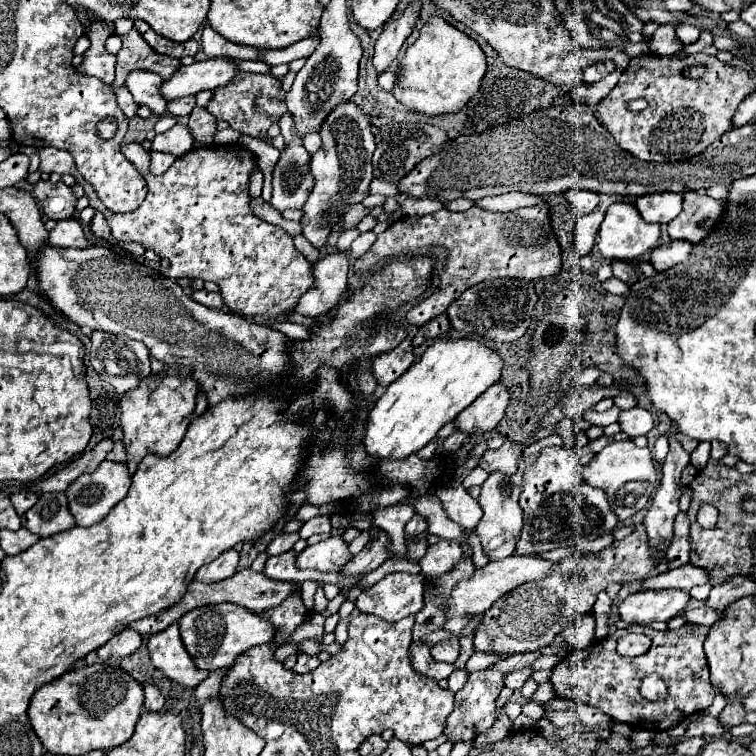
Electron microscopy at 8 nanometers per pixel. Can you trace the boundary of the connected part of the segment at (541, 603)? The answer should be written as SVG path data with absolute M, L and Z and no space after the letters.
M635 525L635 531L623 541L613 541L609 547L589 557L571 557L555 563L557 569L539 583L529 583L513 589L501 597L485 615L475 633L473 649L483 653L499 653L499 655L515 655L537 651L549 645L565 625L577 621L581 615L589 613L595 605L597 593L603 591L609 583L625 583L625 581L641 581L645 579L657 565L657 557L651 551L649 537L645 525Z

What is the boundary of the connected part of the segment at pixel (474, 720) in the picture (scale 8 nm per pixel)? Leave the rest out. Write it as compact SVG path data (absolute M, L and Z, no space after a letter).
M491 669L469 673L469 679L463 685L463 689L455 693L455 709L451 711L451 715L447 717L447 723L445 723L445 735L449 737L449 741L453 741L453 743L473 741L477 735L485 733L497 719L495 699L501 689L503 689L503 673L491 671Z

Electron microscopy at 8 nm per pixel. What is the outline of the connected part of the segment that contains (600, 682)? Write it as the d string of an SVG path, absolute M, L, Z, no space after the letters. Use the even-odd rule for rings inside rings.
M685 623L679 629L655 631L651 627L631 625L627 629L619 629L617 633L593 641L587 649L569 651L553 669L551 683L555 695L561 699L575 699L579 703L587 703L591 707L601 709L613 721L621 721L639 729L649 731L669 731L679 721L691 717L693 713L705 711L713 699L715 689L709 681L709 665L703 653L703 641L709 633L709 627L689 625ZM625 633L645 633L651 637L653 645L645 655L639 657L623 657L617 653L617 639ZM657 673L669 685L669 697L663 703L649 703L639 693L639 683L645 675Z

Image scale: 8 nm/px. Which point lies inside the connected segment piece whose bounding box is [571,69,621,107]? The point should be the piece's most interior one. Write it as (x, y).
(589, 92)

